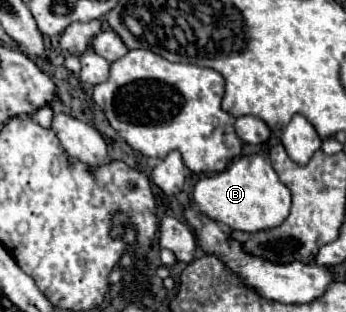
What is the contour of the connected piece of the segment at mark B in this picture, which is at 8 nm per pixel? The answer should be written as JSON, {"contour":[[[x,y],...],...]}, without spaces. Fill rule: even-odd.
{"contour":[[[259,154],[241,156],[229,168],[215,176],[205,176],[195,184],[193,202],[207,218],[215,220],[229,230],[243,230],[243,232],[257,232],[265,228],[279,226],[291,208],[291,192],[289,188],[277,178],[271,160]]]}

